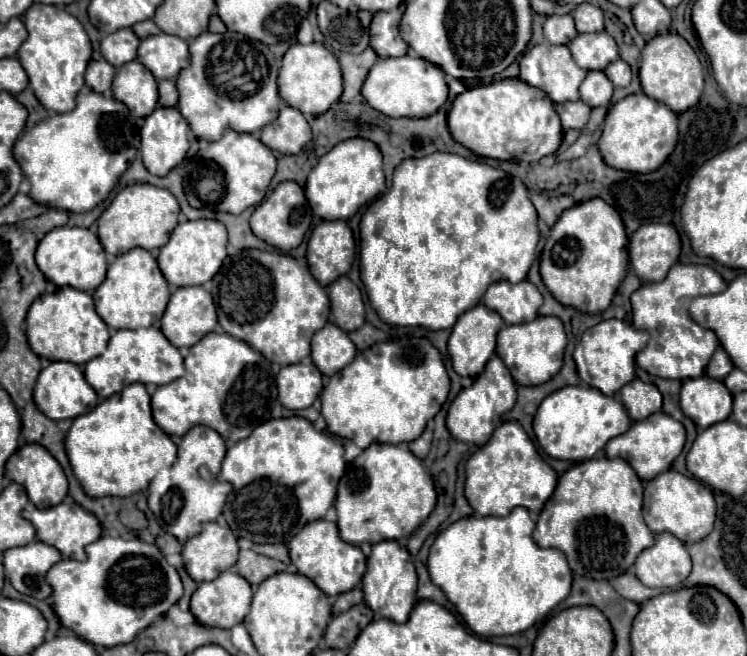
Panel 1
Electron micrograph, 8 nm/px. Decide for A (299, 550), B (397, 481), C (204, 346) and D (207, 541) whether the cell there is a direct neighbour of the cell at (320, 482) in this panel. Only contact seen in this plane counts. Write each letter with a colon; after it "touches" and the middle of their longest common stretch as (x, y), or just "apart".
A: touches (303, 527)
B: touches (338, 484)
C: touches (249, 435)
D: touches (231, 530)

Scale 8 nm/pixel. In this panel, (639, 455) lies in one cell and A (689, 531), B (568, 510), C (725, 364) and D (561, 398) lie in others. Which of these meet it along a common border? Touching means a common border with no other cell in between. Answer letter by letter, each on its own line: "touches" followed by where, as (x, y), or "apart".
A: touches (657, 475)
B: touches (628, 463)
C: apart
D: touches (616, 435)

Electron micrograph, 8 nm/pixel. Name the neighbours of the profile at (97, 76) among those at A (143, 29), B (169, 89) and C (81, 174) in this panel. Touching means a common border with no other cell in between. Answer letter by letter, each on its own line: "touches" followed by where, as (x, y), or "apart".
A: apart
B: apart
C: touches (96, 91)

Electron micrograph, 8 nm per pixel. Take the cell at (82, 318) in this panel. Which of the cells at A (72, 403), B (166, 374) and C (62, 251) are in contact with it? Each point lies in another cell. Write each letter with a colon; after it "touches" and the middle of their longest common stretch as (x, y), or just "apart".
A: touches (68, 361)
B: touches (95, 357)
C: touches (75, 288)

